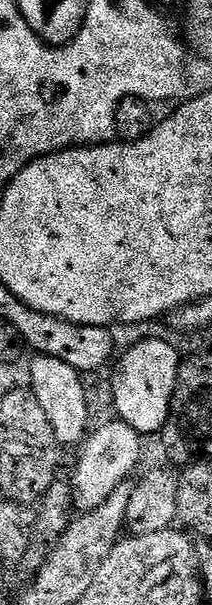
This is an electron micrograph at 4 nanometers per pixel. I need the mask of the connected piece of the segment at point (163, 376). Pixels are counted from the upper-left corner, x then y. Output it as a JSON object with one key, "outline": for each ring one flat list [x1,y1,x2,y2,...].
{"outline":[[166,339,159,341,139,341,123,358,118,358,115,369,115,409,118,420,129,423,141,435,147,433,162,434,165,423,171,414,171,404,175,398,175,390,179,388,179,353,170,346]]}

